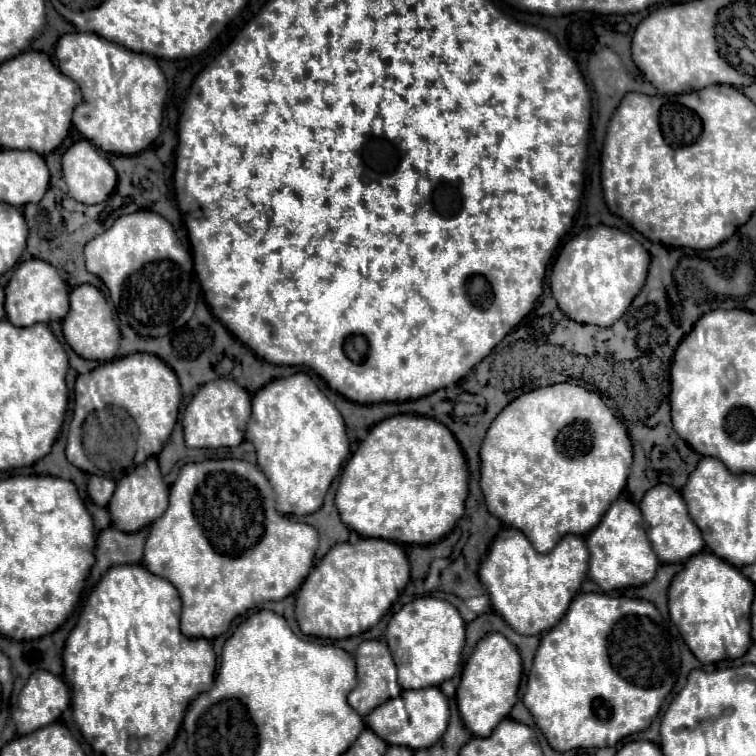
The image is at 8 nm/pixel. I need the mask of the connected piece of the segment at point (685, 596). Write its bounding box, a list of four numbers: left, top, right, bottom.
[669,553,755,663]

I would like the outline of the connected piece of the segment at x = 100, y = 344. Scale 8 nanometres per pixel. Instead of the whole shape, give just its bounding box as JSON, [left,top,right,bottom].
[63,285,119,361]

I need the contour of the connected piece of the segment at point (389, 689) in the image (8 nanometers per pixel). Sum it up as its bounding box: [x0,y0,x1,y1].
[349,639,401,717]

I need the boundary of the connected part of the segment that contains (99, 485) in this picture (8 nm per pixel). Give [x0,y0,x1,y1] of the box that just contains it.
[87,475,115,507]

